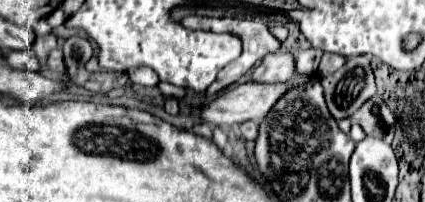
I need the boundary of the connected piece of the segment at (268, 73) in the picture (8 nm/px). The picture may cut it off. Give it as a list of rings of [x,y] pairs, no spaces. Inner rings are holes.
[[[276,51],[262,59],[262,63],[254,69],[252,81],[262,83],[276,83],[276,81],[288,81],[296,73],[296,59],[288,51]]]

